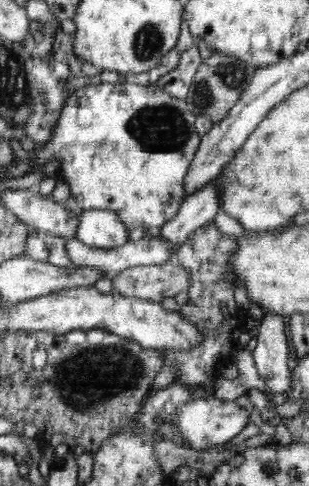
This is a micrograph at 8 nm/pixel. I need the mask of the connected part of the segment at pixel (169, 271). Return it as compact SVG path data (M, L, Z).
M168 261L158 265L136 265L119 271L111 280L113 291L161 303L165 297L175 297L188 289L188 272L178 263Z

